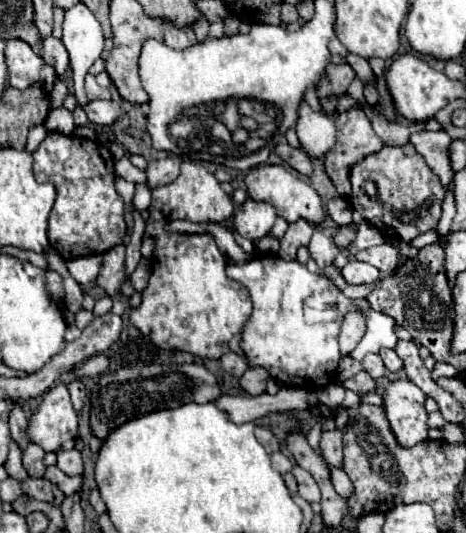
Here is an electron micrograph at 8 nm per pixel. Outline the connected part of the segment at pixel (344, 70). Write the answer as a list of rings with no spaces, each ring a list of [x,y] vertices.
[[[329,65],[327,67],[327,79],[321,81],[321,87],[317,89],[317,95],[321,99],[333,95],[333,97],[341,97],[347,93],[349,83],[353,81],[355,71],[351,69],[351,65]]]

